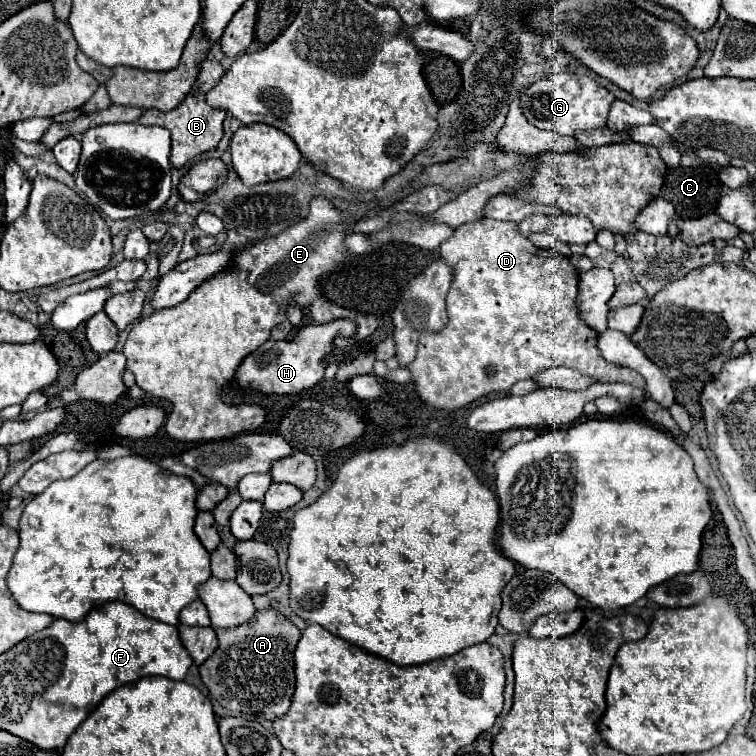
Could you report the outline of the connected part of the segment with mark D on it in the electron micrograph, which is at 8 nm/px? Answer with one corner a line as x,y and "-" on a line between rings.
482,218
478,222
470,222
463,224
455,229
454,234
445,240
440,246
440,255
448,266
452,268
452,286
448,290
446,296
446,306
448,306
448,324
442,332
438,334
422,334
420,336
420,344
418,344
418,354
414,358
414,362
408,366
408,370
412,372
414,380
416,380
416,390
420,394
422,400
426,400
428,404
436,406
436,408
460,408
468,402
474,402
476,398
490,394
490,392
506,392
512,384
516,384
518,380
526,380
532,378
536,372
546,370
550,366
566,366
566,368
574,368
578,372
586,372
586,376
594,376
598,382
624,382
624,384
638,384
640,388
646,386
646,380
642,380
642,376
634,370
628,368
620,368
616,364
610,364
606,360
602,360
600,348
598,348
598,332
592,330
582,318
580,318
580,310
576,306
576,296
578,296
578,270
574,268
574,264
562,256
560,252
554,250
544,250
534,246
528,238
524,238
518,232
518,226
514,222
498,222
498,220
490,218

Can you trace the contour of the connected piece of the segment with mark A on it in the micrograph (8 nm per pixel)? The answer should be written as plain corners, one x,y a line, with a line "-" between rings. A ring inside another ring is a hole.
260,610
254,620
236,628
220,628
218,650
200,666
200,678
210,694
228,710
244,716
276,720
290,708
294,694
294,650
300,630
276,610

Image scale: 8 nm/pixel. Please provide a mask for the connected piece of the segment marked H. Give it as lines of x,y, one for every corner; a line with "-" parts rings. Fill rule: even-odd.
338,319
328,324
310,324
300,328
296,340
268,340
256,352
248,354
236,370
236,384
240,388
258,390
264,394
298,394
312,388
324,376
322,358
332,352
332,340
336,336
352,338
356,334
356,324
349,319

